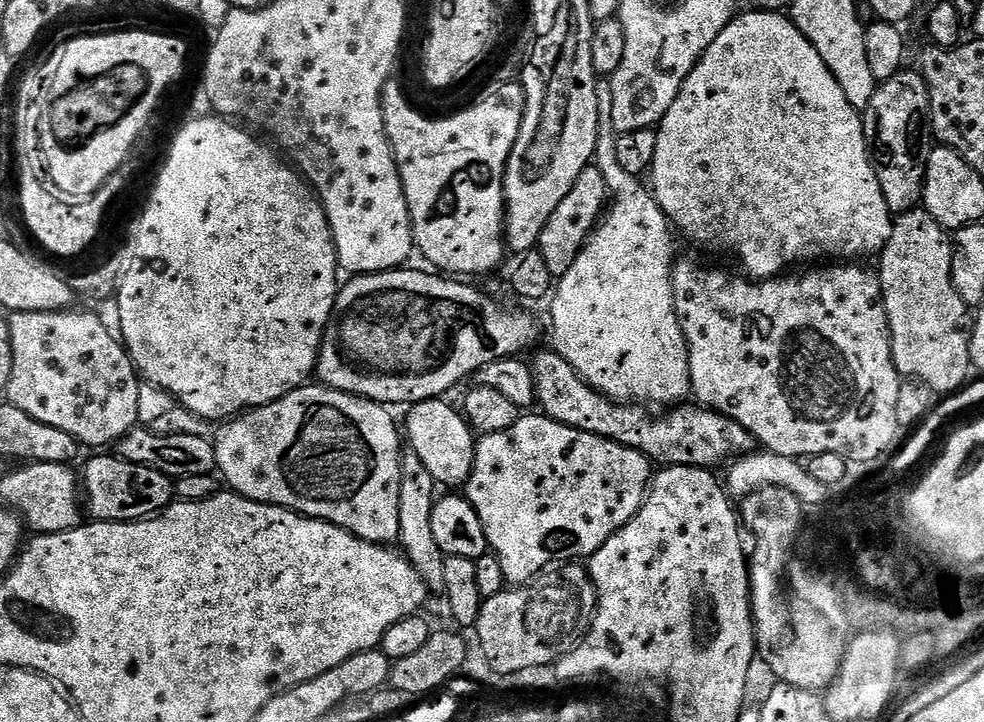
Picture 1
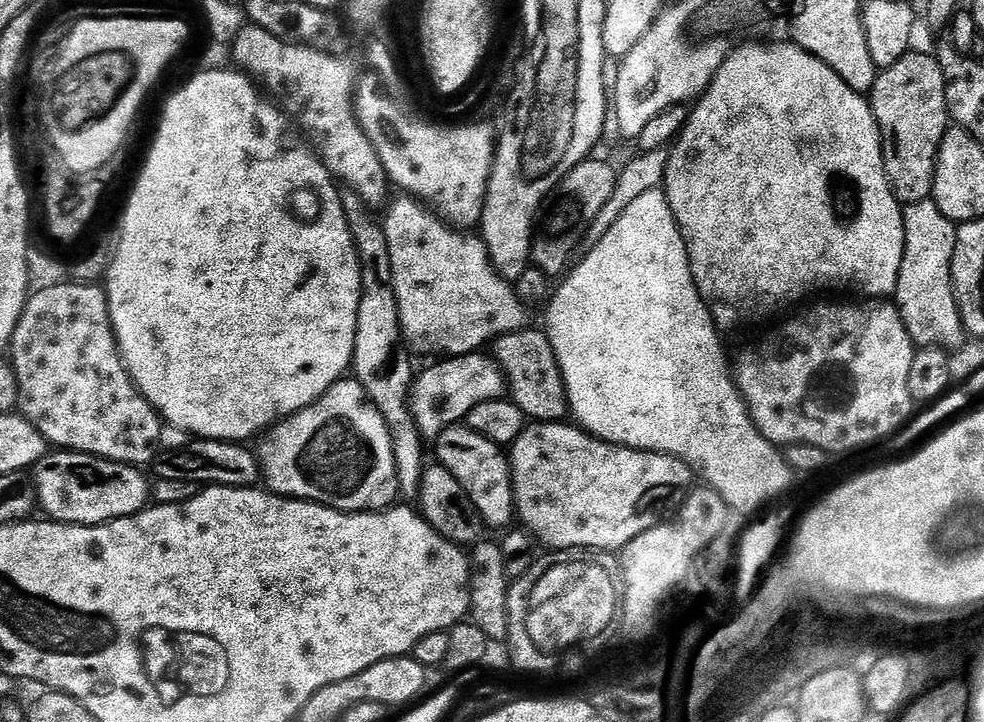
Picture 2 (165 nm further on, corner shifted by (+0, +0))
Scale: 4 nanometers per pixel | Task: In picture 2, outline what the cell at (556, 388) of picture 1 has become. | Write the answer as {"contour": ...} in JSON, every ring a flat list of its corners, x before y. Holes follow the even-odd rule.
{"contour":[[543,331,511,332,495,341,494,359,504,372,510,398,532,422,560,422,569,415,564,377,556,366,556,355]]}

